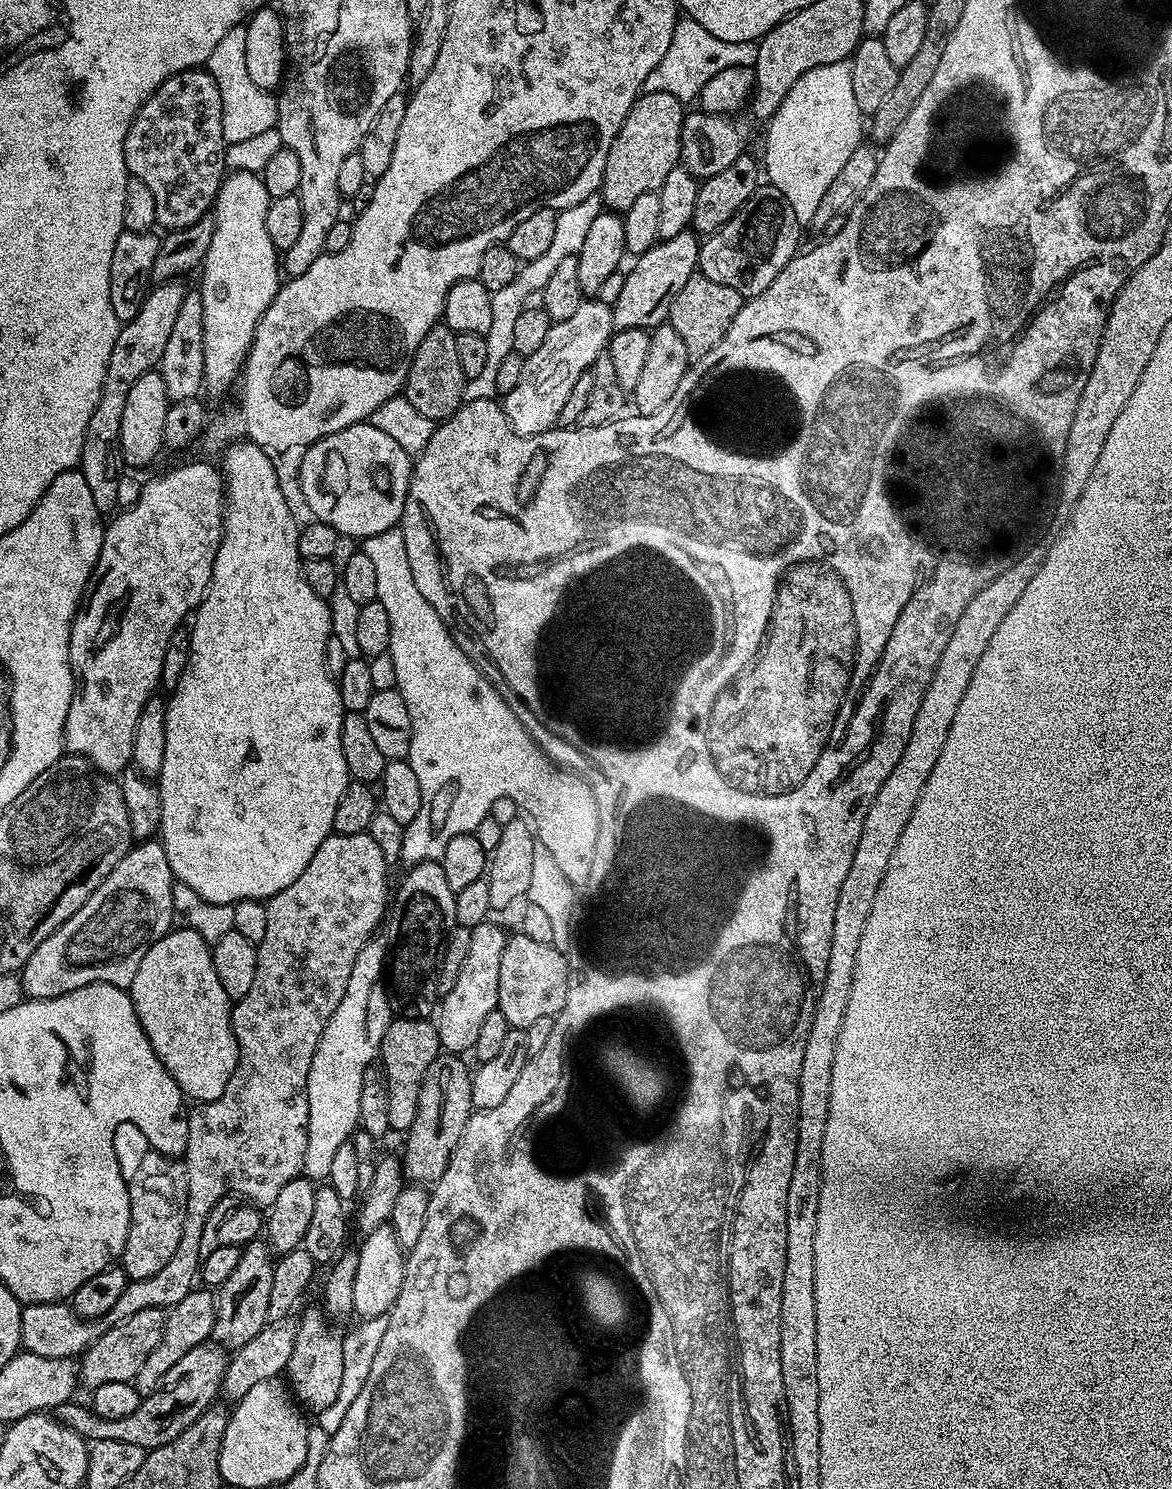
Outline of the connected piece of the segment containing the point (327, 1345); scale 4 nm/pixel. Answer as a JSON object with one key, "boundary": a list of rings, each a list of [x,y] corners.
{"boundary":[[[319,1311],[308,1312],[303,1319],[299,1319],[294,1354],[290,1354],[286,1369],[286,1383],[293,1397],[313,1414],[322,1413],[328,1406],[334,1405],[337,1396],[345,1391],[342,1384],[343,1342],[339,1335],[332,1336],[324,1322],[326,1323],[325,1317]]]}

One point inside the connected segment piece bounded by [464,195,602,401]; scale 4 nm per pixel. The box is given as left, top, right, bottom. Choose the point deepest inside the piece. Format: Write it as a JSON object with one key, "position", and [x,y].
{"position":[572,224]}

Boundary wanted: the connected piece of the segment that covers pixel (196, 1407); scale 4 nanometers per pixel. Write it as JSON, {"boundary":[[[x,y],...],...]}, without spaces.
{"boundary":[[[215,1342],[194,1346],[190,1354],[182,1354],[182,1358],[178,1358],[178,1362],[166,1370],[166,1378],[162,1378],[158,1390],[143,1397],[138,1410],[134,1410],[134,1414],[127,1418],[102,1418],[87,1403],[77,1402],[59,1404],[51,1409],[50,1415],[89,1442],[130,1442],[130,1446],[142,1446],[145,1450],[166,1446],[174,1442],[174,1438],[178,1438],[178,1434],[182,1434],[182,1430],[193,1424],[206,1409],[211,1408],[221,1395],[229,1359],[229,1353]]]}

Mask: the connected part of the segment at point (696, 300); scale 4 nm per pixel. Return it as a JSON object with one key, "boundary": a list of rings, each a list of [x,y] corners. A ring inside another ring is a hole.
{"boundary":[[[697,274],[688,279],[686,286],[678,290],[674,302],[670,302],[667,323],[672,324],[675,333],[682,338],[688,357],[693,361],[701,360],[726,338],[726,330],[730,330],[734,318],[738,318],[744,301],[745,297],[740,296],[734,286],[722,286],[722,282],[714,282],[714,278]]]}

